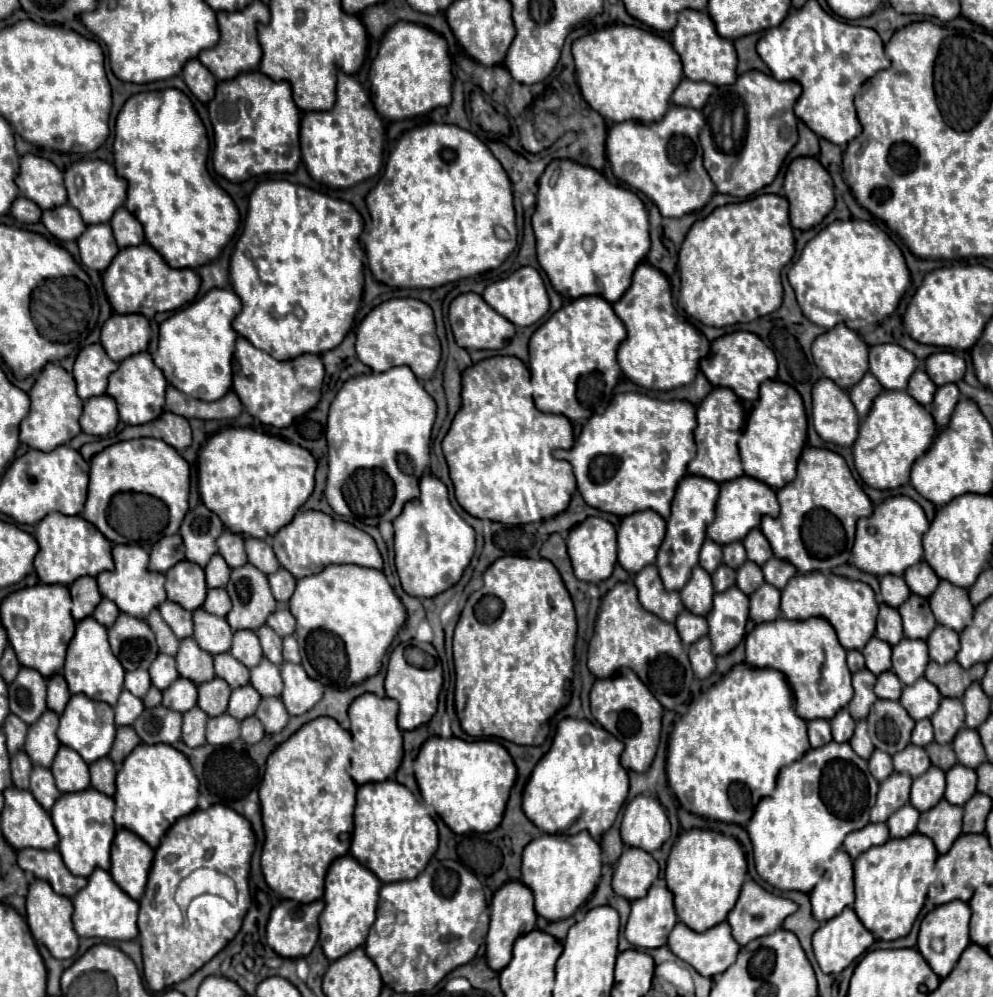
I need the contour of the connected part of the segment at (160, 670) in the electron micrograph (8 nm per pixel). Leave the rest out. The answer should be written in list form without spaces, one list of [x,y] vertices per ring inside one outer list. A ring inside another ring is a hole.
[[[159,653],[157,659],[153,661],[153,665],[149,667],[149,675],[151,675],[151,683],[157,689],[161,689],[161,691],[167,689],[179,677],[177,665],[175,665],[175,657]]]

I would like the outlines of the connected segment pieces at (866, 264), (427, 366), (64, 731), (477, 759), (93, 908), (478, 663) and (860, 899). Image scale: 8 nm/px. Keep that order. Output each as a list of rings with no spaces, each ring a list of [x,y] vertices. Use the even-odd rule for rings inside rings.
[[[837,219],[819,231],[791,265],[787,279],[809,321],[825,329],[847,323],[855,331],[891,315],[911,285],[910,272],[899,247],[881,227],[861,219]]]
[[[397,297],[383,301],[373,307],[367,317],[357,327],[357,357],[369,365],[373,371],[387,371],[395,365],[407,365],[417,375],[419,381],[425,381],[437,369],[441,347],[429,347],[423,343],[423,337],[435,337],[435,321],[433,311],[427,303],[413,297]]]
[[[83,693],[71,695],[69,705],[61,713],[61,723],[57,729],[57,737],[63,745],[75,749],[87,763],[93,763],[101,757],[105,757],[113,745],[115,737],[115,723],[113,723],[113,707],[105,705],[101,701],[93,701],[85,697]]]
[[[431,737],[415,759],[415,777],[421,797],[455,833],[489,833],[505,813],[509,791],[517,777],[517,767],[507,749],[495,741],[463,741],[457,737]]]
[[[95,869],[89,877],[89,883],[77,897],[73,897],[75,913],[73,913],[73,925],[79,937],[99,937],[99,939],[135,939],[139,935],[137,929],[137,911],[139,903],[131,899],[109,875],[105,869]]]
[[[505,555],[499,557],[495,563],[489,565],[489,569],[483,573],[483,587],[479,591],[475,591],[469,599],[467,605],[457,621],[455,627],[455,637],[453,637],[453,661],[455,661],[455,709],[457,709],[457,717],[461,721],[461,727],[465,733],[469,733],[471,737],[499,737],[499,739],[507,739],[513,741],[517,745],[541,745],[549,733],[549,721],[551,717],[563,709],[569,701],[569,681],[573,679],[573,647],[575,647],[575,633],[577,633],[577,623],[575,623],[575,609],[573,609],[573,601],[563,585],[563,579],[559,575],[559,571],[555,569],[555,565],[549,559],[527,559],[527,557],[515,557],[515,555]],[[485,595],[493,595],[501,601],[501,611],[497,615],[495,621],[491,623],[481,623],[475,617],[475,605],[485,597]]]
[[[913,833],[903,839],[889,839],[883,845],[877,845],[861,853],[855,861],[855,903],[853,909],[863,925],[877,937],[893,941],[905,937],[927,897],[927,883],[923,881],[925,873],[933,871],[937,849],[929,837],[923,833]]]

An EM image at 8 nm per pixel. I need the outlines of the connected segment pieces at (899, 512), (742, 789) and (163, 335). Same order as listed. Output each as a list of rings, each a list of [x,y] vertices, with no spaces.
[[[895,495],[881,501],[879,505],[875,505],[871,517],[863,517],[857,521],[857,535],[853,543],[855,567],[879,577],[885,573],[903,575],[909,565],[915,565],[917,561],[923,559],[921,537],[925,529],[929,529],[925,511],[911,497]]]
[[[737,663],[721,677],[721,681],[693,699],[687,712],[675,723],[667,747],[668,785],[681,807],[689,813],[745,827],[757,801],[773,793],[779,769],[793,763],[807,749],[807,721],[795,713],[793,693],[785,675],[777,669],[759,669],[747,663]]]
[[[215,287],[161,323],[155,365],[171,385],[201,401],[217,401],[217,397],[223,397],[231,389],[231,359],[237,339],[231,323],[239,311],[241,299],[237,293],[229,287]]]

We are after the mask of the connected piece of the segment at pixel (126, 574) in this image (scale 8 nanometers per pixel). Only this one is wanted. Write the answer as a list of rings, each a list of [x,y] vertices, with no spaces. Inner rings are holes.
[[[115,545],[113,547],[115,569],[97,575],[97,583],[103,597],[109,597],[123,613],[133,613],[133,617],[145,619],[151,609],[161,605],[165,595],[165,575],[149,571],[149,553],[139,545]]]

